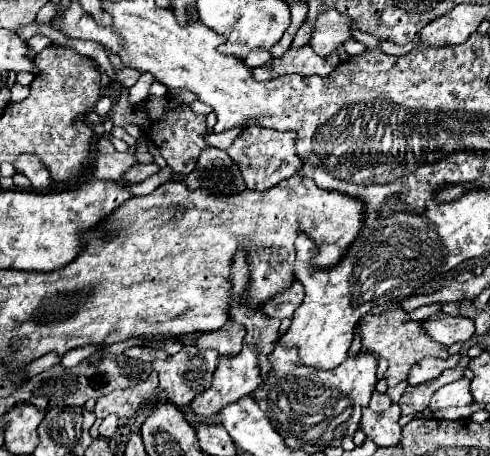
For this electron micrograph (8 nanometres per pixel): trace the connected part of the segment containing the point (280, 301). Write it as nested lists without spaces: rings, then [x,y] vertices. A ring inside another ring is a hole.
[[[292,280],[288,288],[284,288],[282,292],[278,292],[274,298],[270,298],[264,304],[264,312],[272,318],[292,318],[292,314],[296,312],[296,308],[300,306],[304,296],[304,288],[298,280]]]

